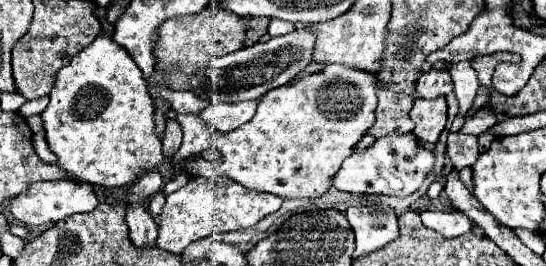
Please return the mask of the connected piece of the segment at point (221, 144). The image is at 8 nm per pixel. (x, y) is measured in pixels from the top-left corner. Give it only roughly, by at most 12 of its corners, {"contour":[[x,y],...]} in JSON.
{"contour":[[340,64],[270,90],[218,138],[178,114],[180,156],[318,198],[374,124],[374,74]]}

